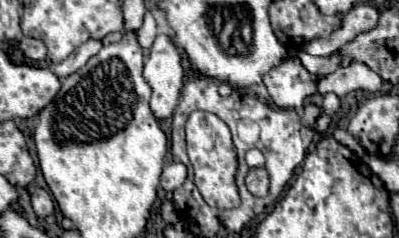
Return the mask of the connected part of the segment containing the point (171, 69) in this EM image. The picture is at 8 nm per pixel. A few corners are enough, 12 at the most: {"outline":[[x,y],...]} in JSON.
{"outline":[[161,34],[145,60],[157,120],[171,118],[183,86],[181,56]]}

